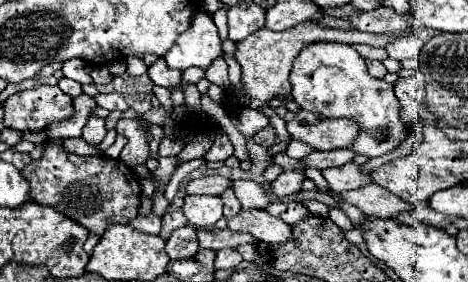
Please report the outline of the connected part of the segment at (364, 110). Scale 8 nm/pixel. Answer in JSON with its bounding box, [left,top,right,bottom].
[290,42,410,158]

